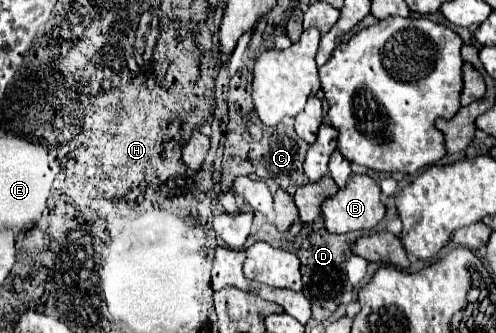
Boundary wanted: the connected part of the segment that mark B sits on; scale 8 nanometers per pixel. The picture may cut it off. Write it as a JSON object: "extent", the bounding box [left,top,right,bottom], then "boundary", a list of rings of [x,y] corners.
{"extent":[323,175,385,233],"boundary":[[[351,175],[347,187],[323,203],[323,223],[329,233],[349,233],[361,229],[373,229],[385,217],[385,205],[381,203],[381,189],[369,175]]]}

